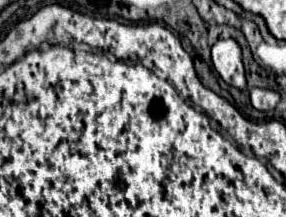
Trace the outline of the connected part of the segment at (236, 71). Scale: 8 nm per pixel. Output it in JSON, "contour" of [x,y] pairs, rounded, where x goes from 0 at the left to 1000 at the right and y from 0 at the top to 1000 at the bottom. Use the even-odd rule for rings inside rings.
{"contour":[[[762,184],[741,212],[741,295],[769,359],[825,406],[860,406],[860,323],[846,295],[846,230],[825,184]]]}

